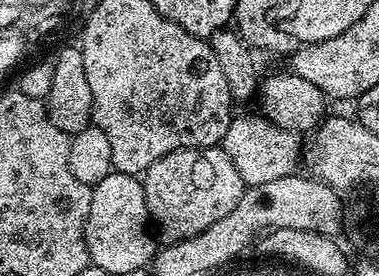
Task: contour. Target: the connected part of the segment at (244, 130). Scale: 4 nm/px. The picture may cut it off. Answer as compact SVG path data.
M262 114L234 116L221 142L223 153L229 155L244 186L259 186L270 180L294 176L305 157L305 139L297 132L279 128Z

